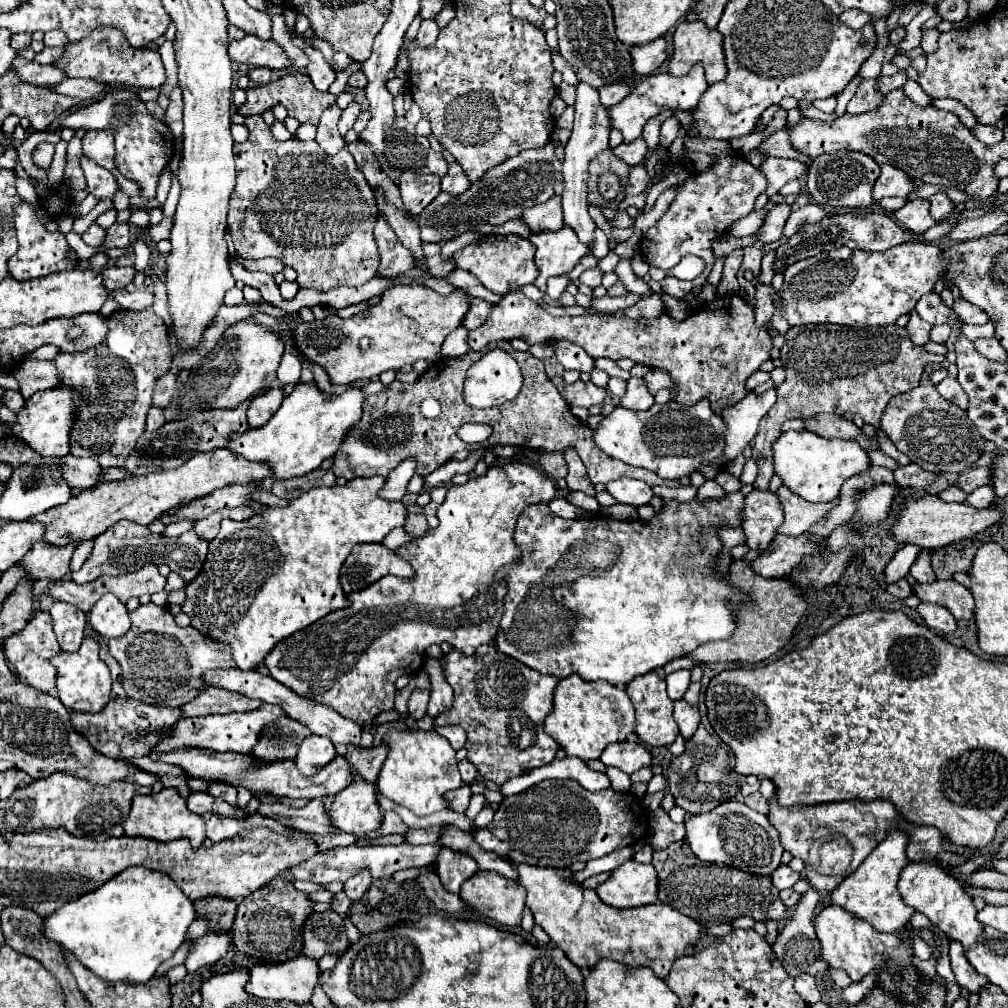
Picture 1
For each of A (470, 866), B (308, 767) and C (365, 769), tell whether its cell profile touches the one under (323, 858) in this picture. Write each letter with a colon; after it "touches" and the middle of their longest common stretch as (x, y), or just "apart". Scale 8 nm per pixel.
A: touches (438, 856)
B: apart
C: apart

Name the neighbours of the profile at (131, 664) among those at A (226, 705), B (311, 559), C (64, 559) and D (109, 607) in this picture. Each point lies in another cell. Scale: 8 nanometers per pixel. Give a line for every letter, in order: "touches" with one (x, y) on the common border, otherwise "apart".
A: touches (197, 695)
B: touches (217, 639)
C: apart
D: touches (126, 631)

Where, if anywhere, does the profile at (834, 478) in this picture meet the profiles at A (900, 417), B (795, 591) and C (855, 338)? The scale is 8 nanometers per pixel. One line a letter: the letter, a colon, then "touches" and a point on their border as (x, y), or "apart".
A: apart
B: apart
C: touches (772, 453)

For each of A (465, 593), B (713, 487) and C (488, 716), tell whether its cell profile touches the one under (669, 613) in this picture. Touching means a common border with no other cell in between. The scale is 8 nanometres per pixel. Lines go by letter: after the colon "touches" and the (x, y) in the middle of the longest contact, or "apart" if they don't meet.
A: touches (512, 563)
B: touches (709, 497)
C: touches (527, 664)

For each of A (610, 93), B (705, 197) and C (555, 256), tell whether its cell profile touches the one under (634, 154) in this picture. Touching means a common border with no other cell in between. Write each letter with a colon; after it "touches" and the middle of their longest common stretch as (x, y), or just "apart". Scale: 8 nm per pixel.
A: apart
B: apart
C: apart

